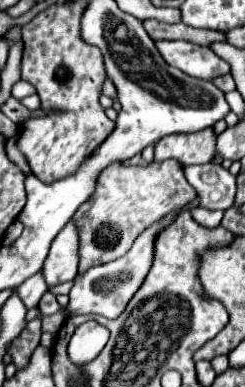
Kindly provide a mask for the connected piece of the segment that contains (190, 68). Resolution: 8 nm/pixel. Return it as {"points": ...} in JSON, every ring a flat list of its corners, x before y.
{"points":[[157,41,155,45,169,65,185,71,187,75,199,79,215,79,229,73,229,63,215,55,211,47,201,47,185,41]]}

